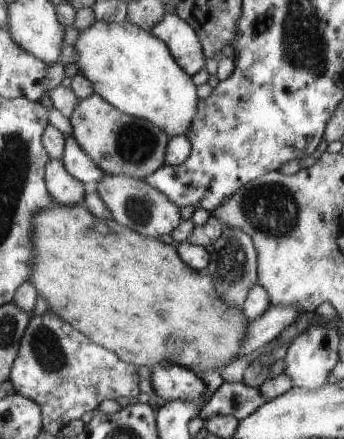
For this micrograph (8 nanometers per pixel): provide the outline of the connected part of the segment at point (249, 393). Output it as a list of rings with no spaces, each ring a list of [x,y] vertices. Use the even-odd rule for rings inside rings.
[[[225,382],[211,393],[200,410],[200,419],[206,421],[213,415],[235,417],[238,421],[258,411],[267,399],[260,389],[249,387],[243,383]]]

